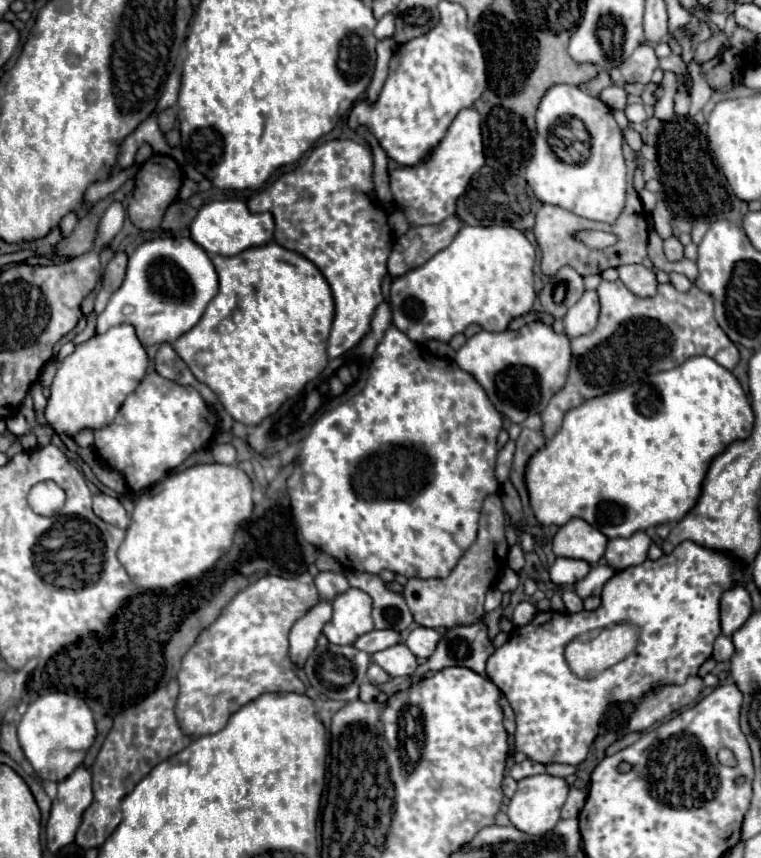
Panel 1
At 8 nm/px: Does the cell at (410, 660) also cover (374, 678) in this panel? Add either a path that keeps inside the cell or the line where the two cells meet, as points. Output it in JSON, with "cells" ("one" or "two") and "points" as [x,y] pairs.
{"cells":"two","points":[[372,661],[380,665],[391,678]]}

